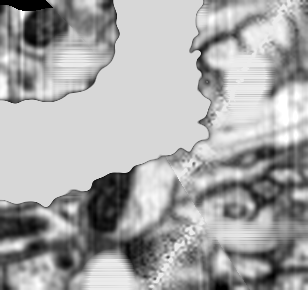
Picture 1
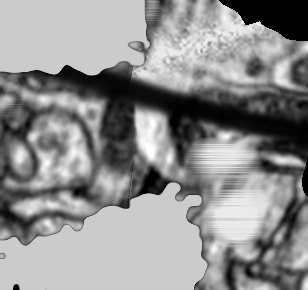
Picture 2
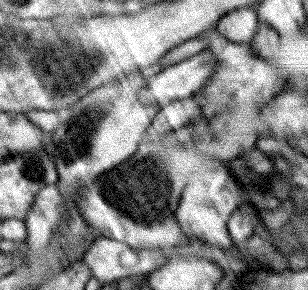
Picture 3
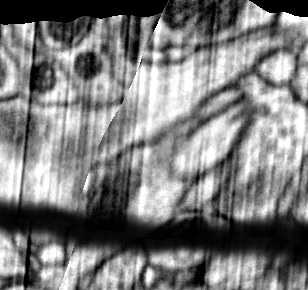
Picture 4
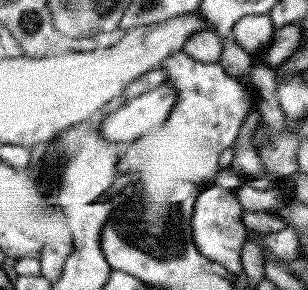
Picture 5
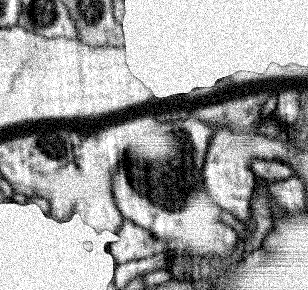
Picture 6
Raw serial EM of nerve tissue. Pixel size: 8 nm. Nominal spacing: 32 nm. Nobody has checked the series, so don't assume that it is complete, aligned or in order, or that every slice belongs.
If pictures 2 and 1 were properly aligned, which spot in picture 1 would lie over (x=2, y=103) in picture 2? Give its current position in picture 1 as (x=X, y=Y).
(x=280, y=176)

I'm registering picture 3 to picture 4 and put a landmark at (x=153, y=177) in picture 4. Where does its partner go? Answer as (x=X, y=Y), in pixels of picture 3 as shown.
(x=116, y=110)

